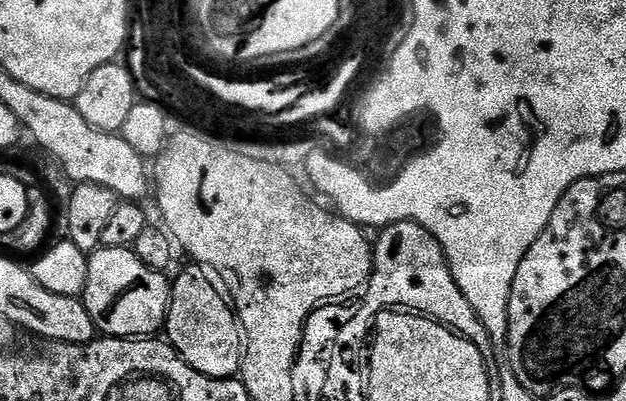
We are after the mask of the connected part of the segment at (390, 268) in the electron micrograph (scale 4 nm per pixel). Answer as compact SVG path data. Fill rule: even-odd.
M395 221L393 225L383 226L381 233L384 234L374 241L372 276L368 278L363 310L372 313L382 309L403 309L440 321L460 336L468 337L470 343L482 351L488 376L499 374L498 357L490 335L486 327L482 327L482 319L474 315L474 307L466 303L466 295L462 295L454 279L438 239L414 221Z

